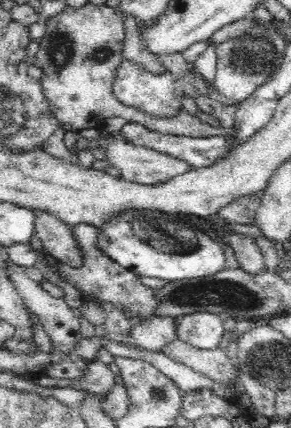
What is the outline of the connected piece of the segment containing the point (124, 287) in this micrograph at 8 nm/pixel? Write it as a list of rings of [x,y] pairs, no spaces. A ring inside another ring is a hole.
[[[79,224],[73,227],[72,231],[84,260],[81,267],[71,267],[67,263],[60,262],[59,276],[80,290],[81,294],[93,295],[97,301],[113,304],[130,319],[137,319],[137,316],[140,316],[143,320],[147,320],[147,318],[155,316],[155,308],[159,306],[155,288],[143,285],[139,281],[139,276],[130,270],[119,267],[119,264],[110,260],[105,253],[101,253],[101,249],[97,249],[97,238],[99,238],[97,228],[89,224]]]

